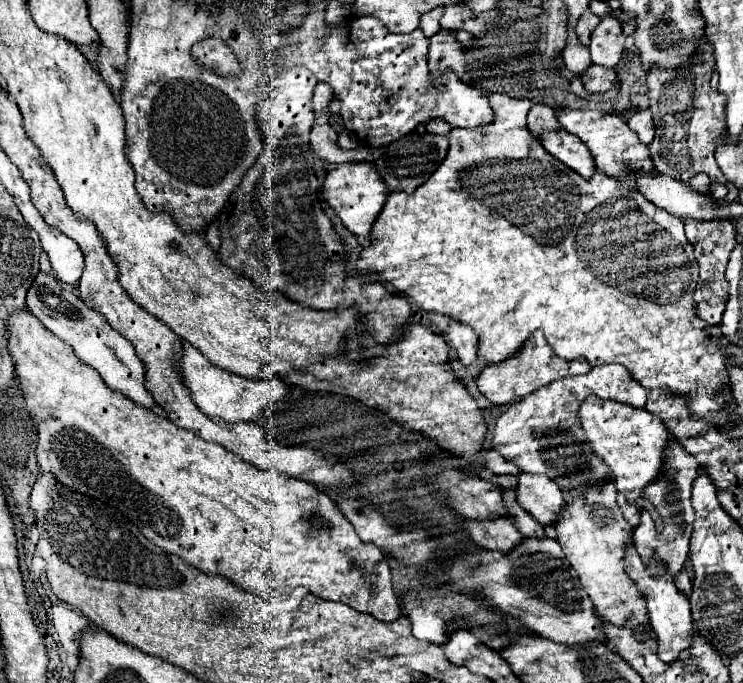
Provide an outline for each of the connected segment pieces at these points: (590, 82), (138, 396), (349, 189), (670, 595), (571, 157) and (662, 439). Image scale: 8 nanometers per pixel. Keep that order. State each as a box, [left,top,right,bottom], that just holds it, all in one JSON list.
[[582,66,618,92],[26,272,154,408],[322,162,390,238],[626,548,696,664],[542,130,596,178],[580,396,670,510]]

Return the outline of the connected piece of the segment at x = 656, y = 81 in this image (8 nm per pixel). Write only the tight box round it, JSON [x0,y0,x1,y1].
[648,40,726,182]

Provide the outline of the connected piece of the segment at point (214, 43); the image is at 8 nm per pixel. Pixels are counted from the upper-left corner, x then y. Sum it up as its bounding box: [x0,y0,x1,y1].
[194,38,242,76]

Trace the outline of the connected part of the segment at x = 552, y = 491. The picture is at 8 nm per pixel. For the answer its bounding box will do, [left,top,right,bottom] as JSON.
[518,474,566,526]

